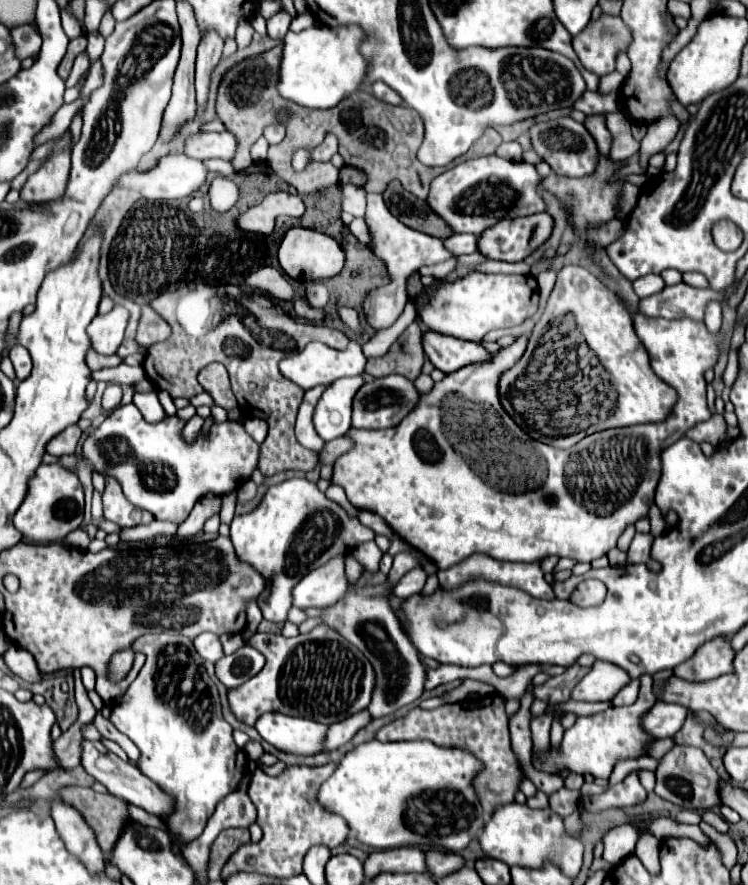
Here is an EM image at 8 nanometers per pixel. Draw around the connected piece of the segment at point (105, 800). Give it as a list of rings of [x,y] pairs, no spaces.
[[[63,787],[59,795],[65,803],[73,803],[73,807],[81,811],[83,819],[97,835],[97,845],[107,855],[119,839],[123,825],[129,821],[127,803],[109,793],[95,793],[89,787]]]

